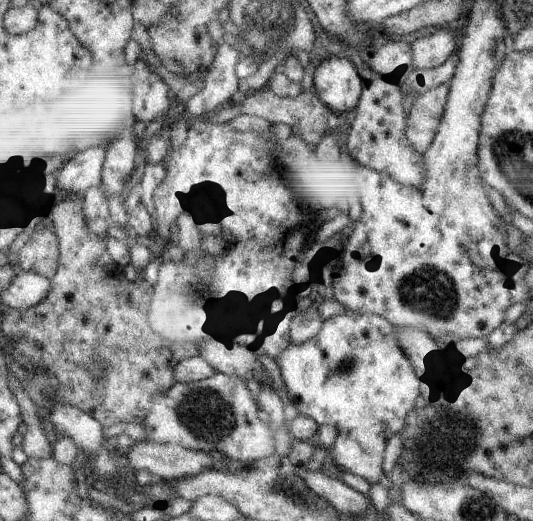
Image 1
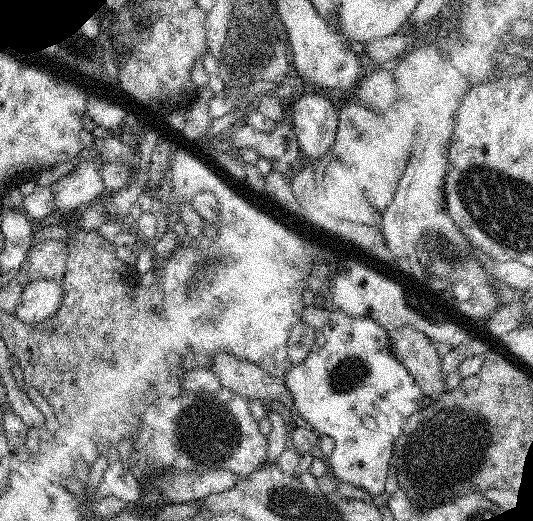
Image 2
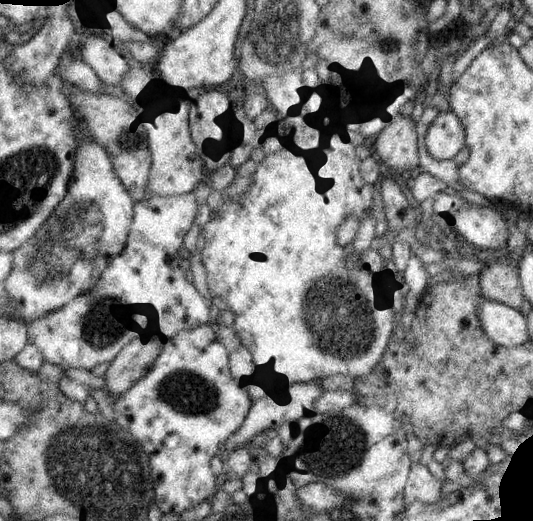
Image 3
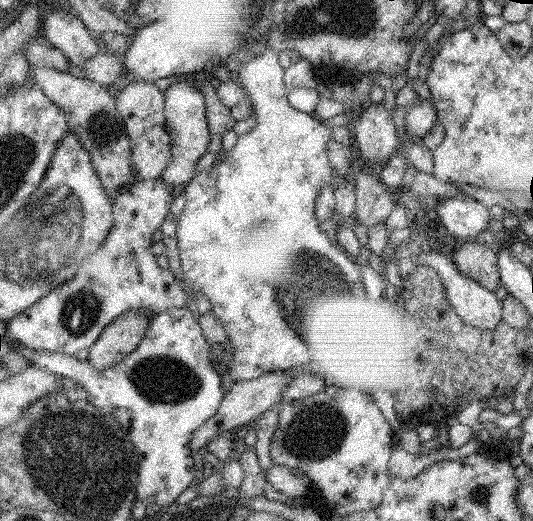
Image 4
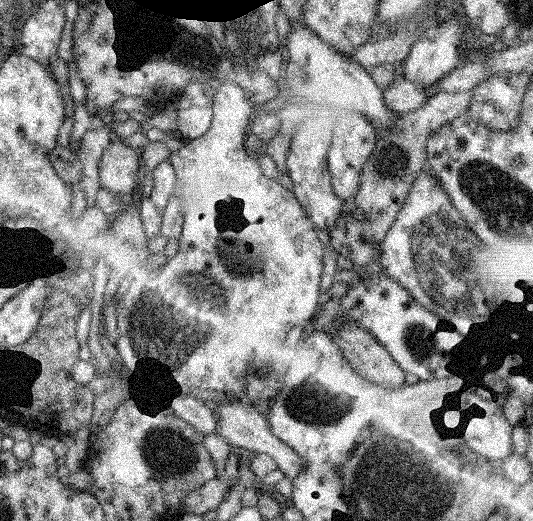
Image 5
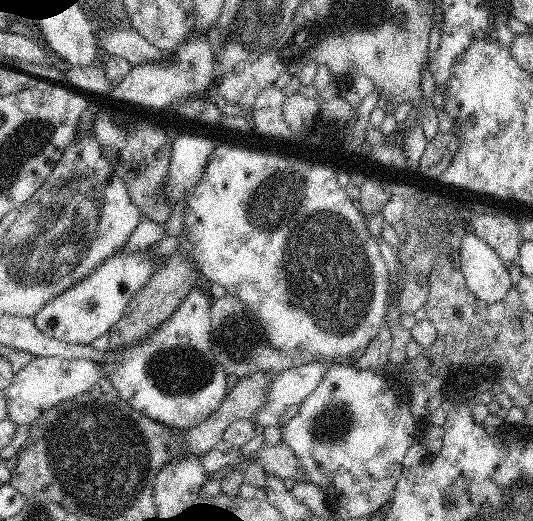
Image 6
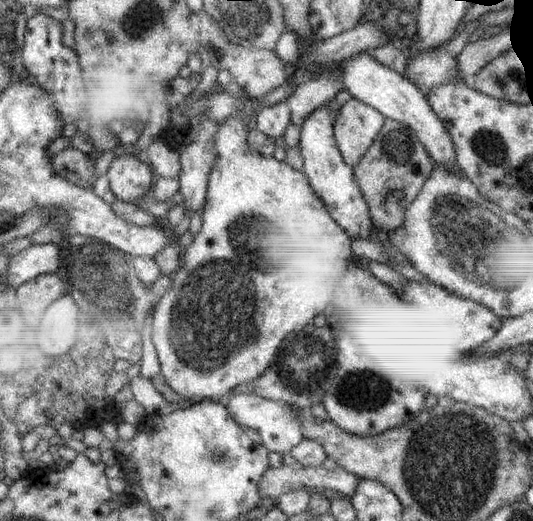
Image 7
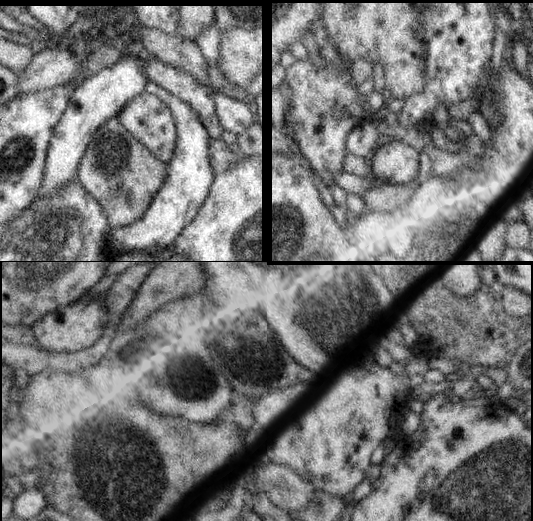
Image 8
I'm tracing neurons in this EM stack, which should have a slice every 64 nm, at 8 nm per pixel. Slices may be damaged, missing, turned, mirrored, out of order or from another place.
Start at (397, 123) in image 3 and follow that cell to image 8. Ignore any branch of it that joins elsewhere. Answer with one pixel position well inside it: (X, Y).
(395, 163)

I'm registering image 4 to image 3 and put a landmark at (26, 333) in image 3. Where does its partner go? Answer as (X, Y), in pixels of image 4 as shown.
(4, 322)

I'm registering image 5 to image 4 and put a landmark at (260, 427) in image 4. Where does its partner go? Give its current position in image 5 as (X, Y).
(223, 446)

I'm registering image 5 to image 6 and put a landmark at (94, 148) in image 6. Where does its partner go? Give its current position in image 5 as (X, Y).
(420, 197)

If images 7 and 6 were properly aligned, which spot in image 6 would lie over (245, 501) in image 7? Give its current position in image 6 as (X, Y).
(306, 476)

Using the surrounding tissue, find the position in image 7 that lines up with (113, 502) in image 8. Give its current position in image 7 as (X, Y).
(461, 498)

